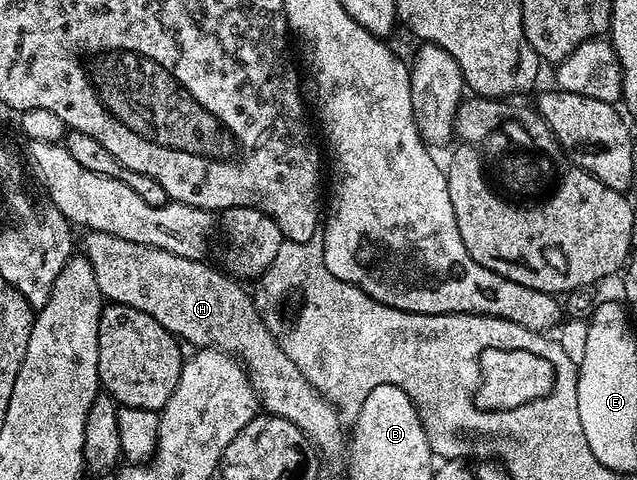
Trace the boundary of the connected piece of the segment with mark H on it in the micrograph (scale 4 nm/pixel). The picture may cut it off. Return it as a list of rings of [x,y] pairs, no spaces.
[[[91,231],[86,235],[85,256],[93,267],[93,275],[97,275],[97,287],[108,302],[153,315],[180,342],[188,341],[194,347],[218,347],[241,359],[253,371],[255,391],[270,416],[289,419],[327,457],[337,456],[342,449],[344,452],[345,425],[343,429],[340,410],[308,381],[289,359],[286,348],[275,342],[270,327],[236,278],[223,271],[218,273],[206,260],[185,259],[108,233]]]

